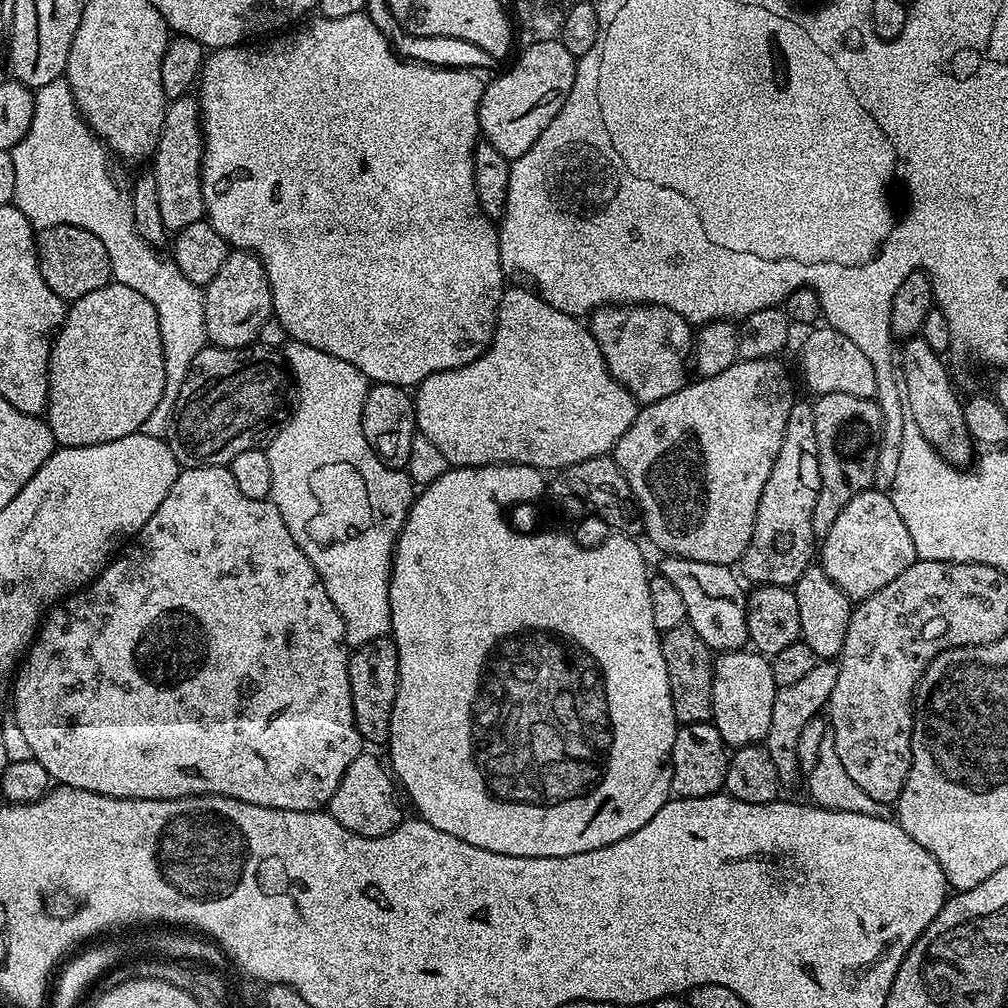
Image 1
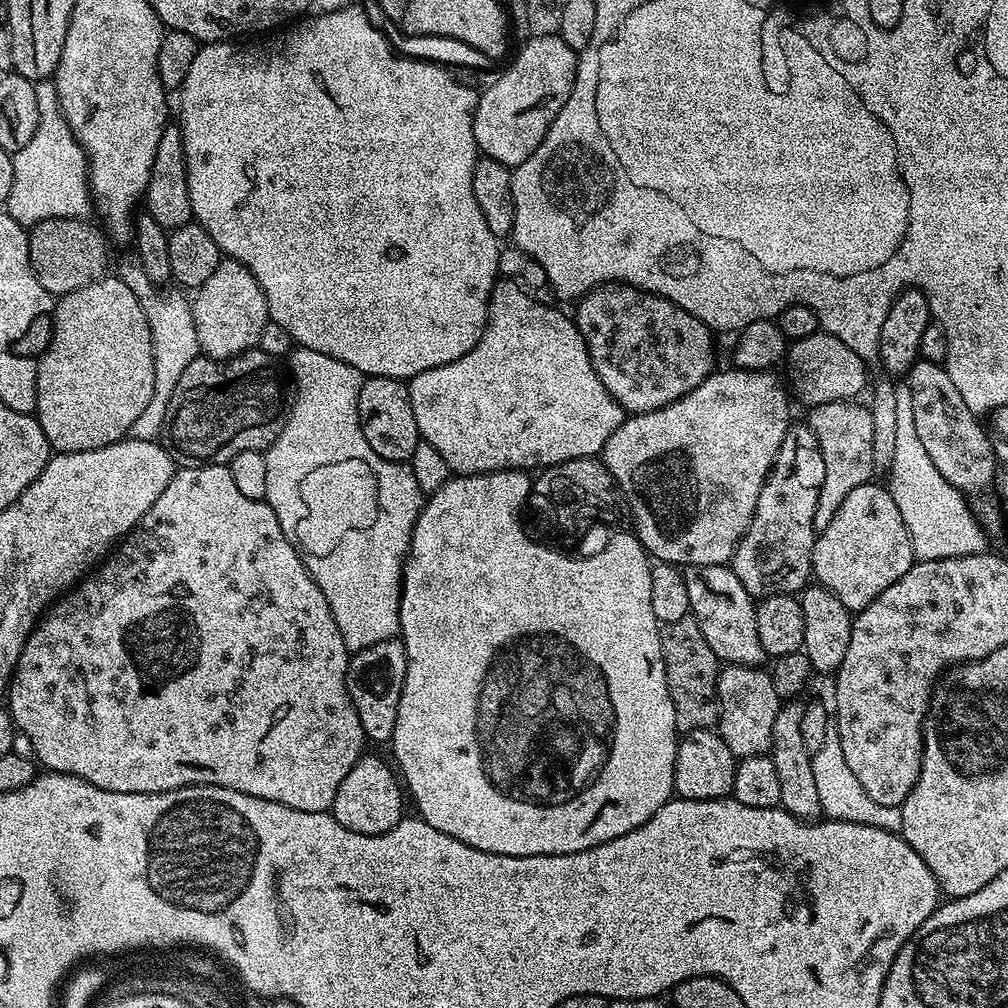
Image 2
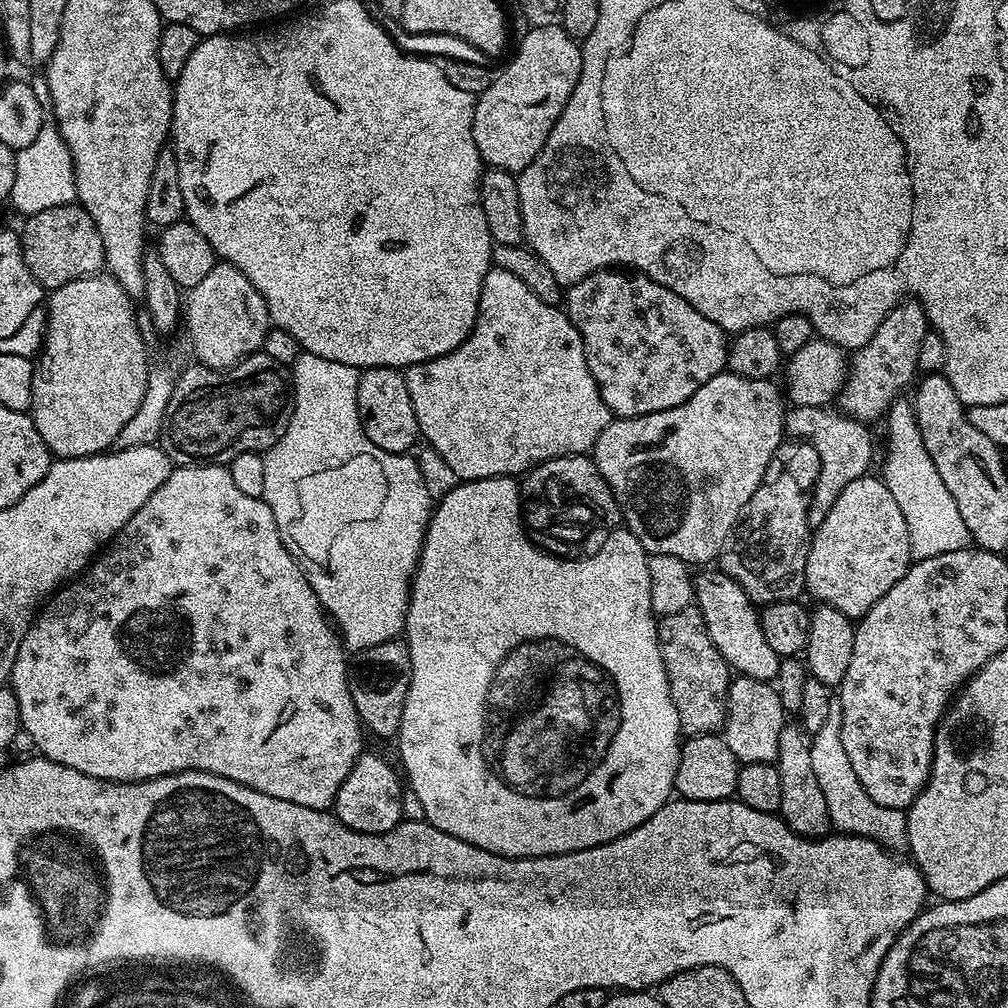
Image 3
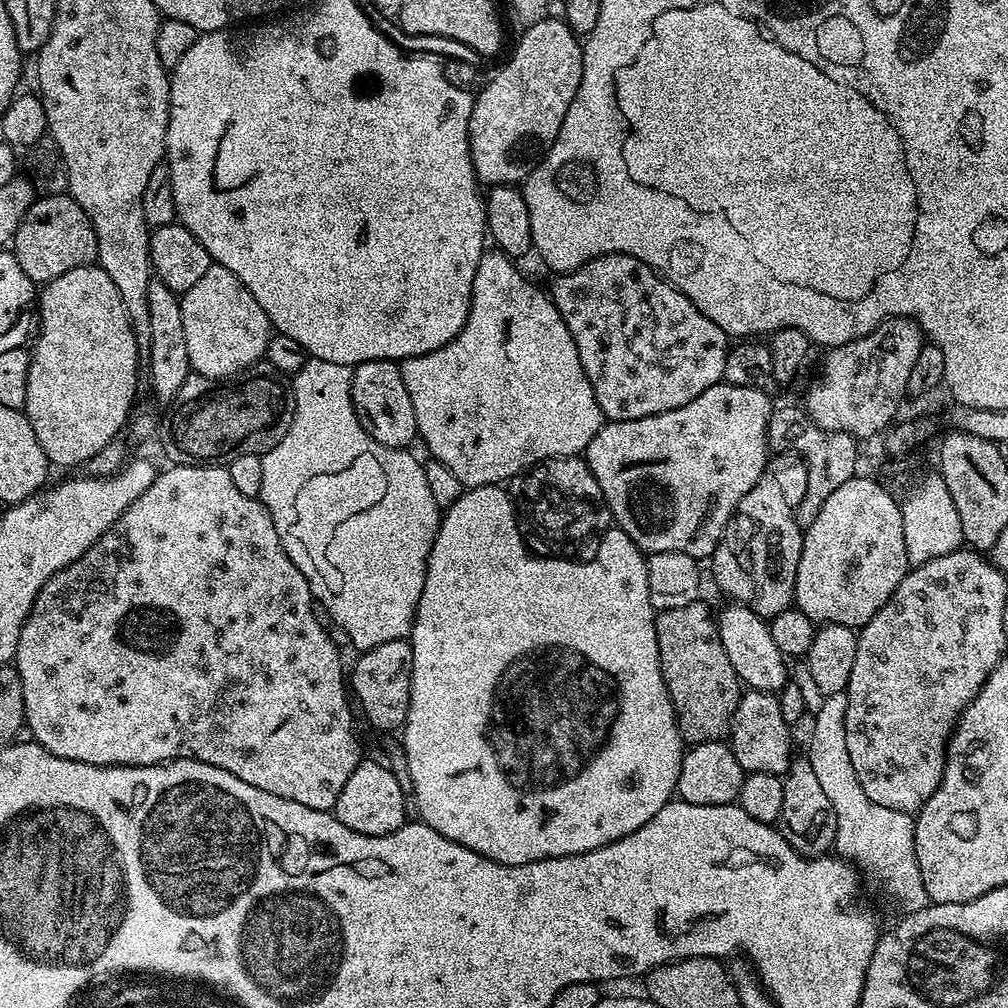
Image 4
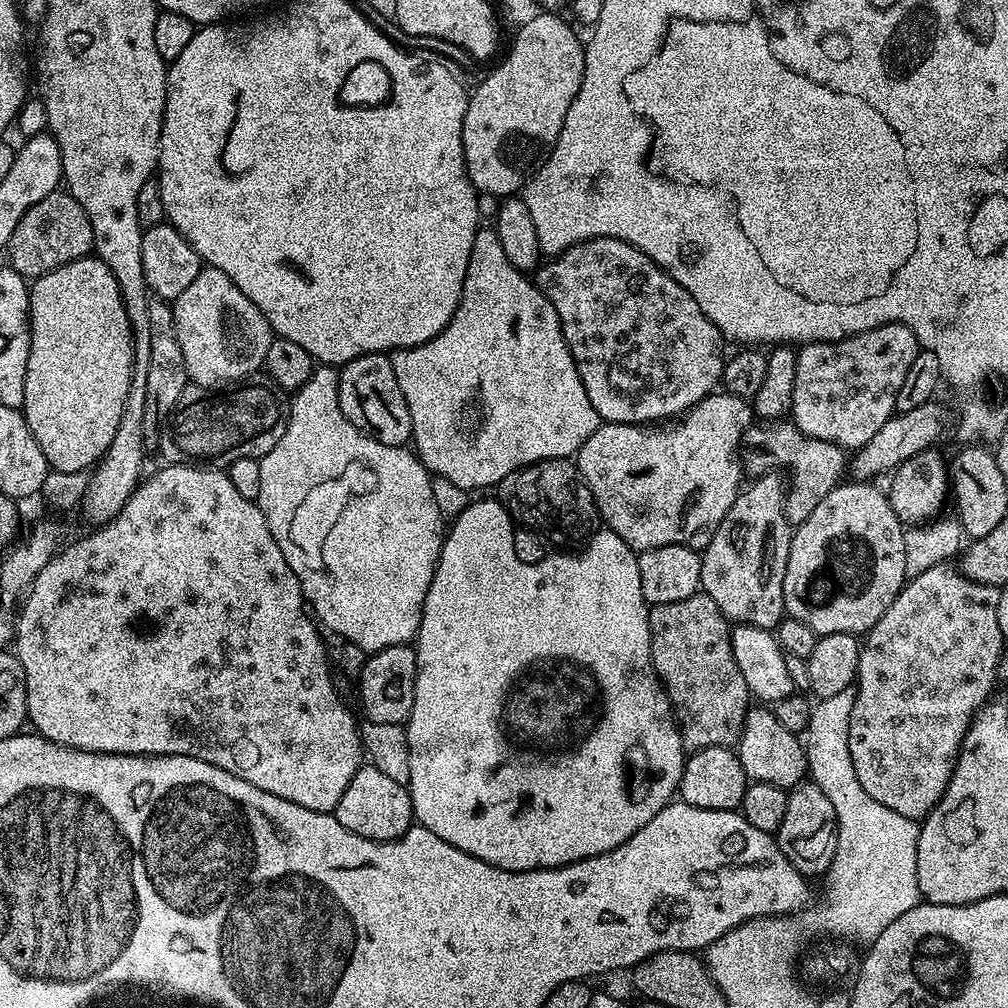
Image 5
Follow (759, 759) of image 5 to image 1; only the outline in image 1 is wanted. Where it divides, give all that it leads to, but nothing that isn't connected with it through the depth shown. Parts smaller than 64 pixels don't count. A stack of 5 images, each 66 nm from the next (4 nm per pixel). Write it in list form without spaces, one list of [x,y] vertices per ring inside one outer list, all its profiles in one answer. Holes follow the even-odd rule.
[[[755,650],[722,652],[715,657],[712,665],[712,703],[711,723],[715,724],[718,734],[729,749],[744,748],[747,744],[760,744],[770,730],[770,714],[774,711],[774,698],[777,686],[774,682],[772,661]]]

